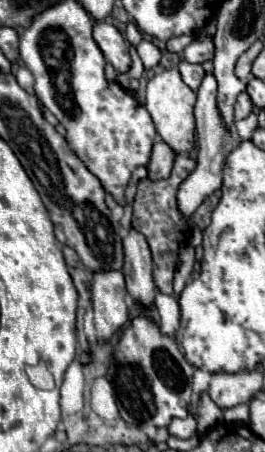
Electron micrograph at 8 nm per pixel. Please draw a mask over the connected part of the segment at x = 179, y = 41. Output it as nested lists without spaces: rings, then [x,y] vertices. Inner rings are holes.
[[[174,36],[168,40],[168,50],[182,54],[182,50],[194,40],[194,36]]]

